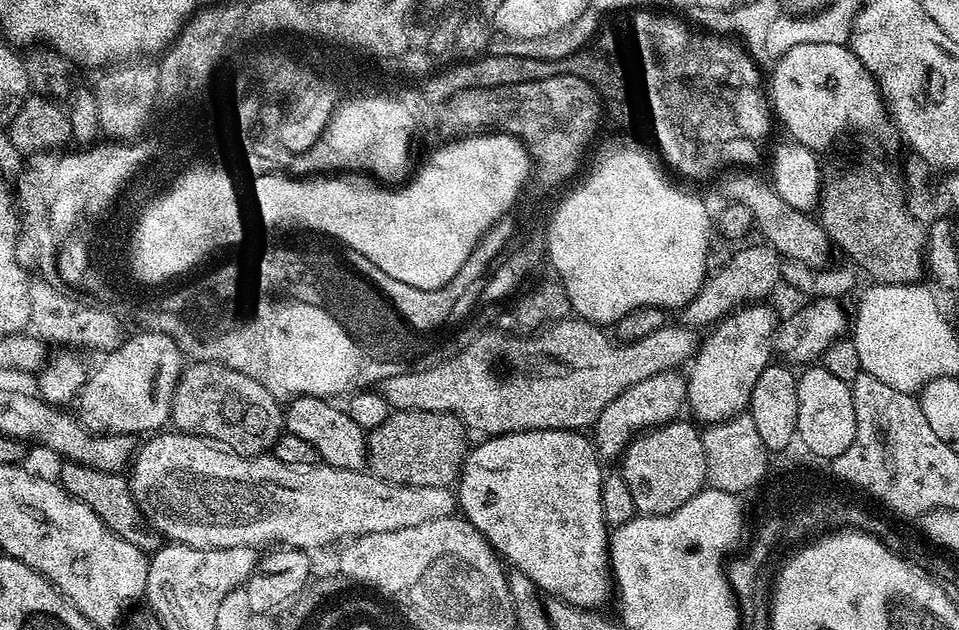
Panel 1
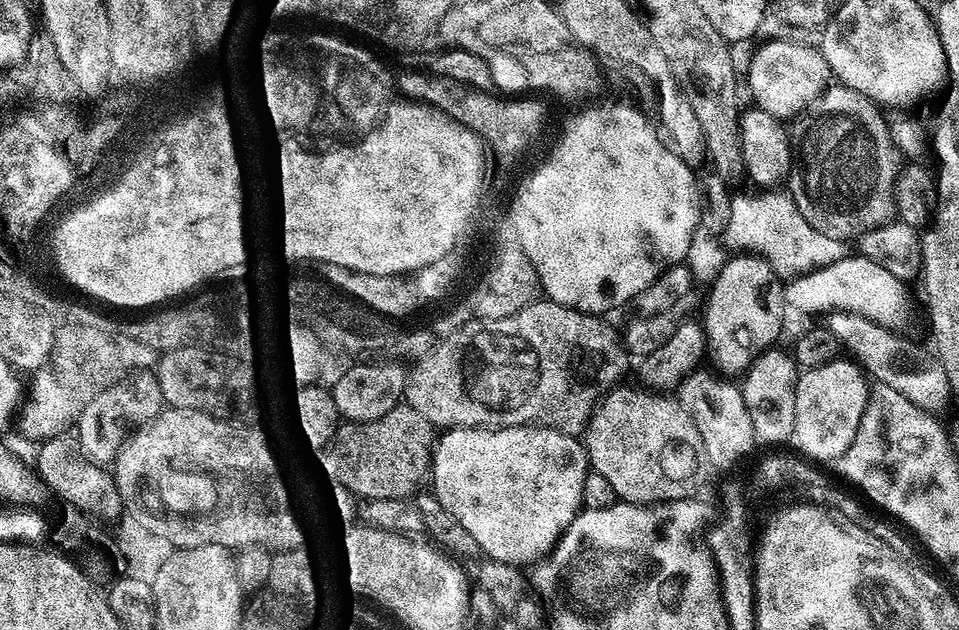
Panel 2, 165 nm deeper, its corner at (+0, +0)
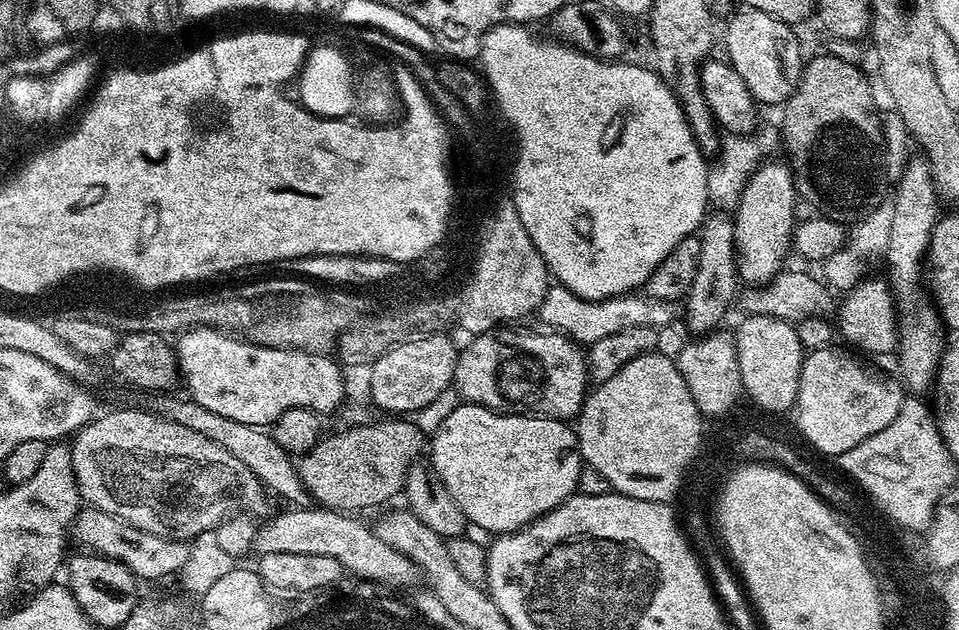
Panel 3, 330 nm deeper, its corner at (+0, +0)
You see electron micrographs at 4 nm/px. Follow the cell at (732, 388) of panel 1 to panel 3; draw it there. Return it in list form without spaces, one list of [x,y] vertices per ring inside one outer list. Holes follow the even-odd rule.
[[[764,162],[756,169],[756,172],[749,178],[745,185],[745,190],[740,196],[734,209],[734,219],[732,225],[734,226],[734,242],[736,243],[736,275],[745,285],[763,285],[768,283],[772,277],[778,275],[785,267],[784,259],[790,256],[790,249],[792,246],[792,233],[798,223],[798,215],[796,216],[796,204],[798,205],[798,193],[796,191],[796,177],[793,169],[787,163],[770,164],[774,162]]]

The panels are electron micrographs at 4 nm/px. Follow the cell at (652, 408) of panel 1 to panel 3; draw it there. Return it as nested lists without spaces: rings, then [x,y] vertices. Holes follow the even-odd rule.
[[[728,214],[712,215],[705,219],[698,232],[702,246],[702,254],[698,258],[698,274],[694,274],[692,288],[682,306],[682,320],[684,316],[693,337],[717,331],[723,325],[720,323],[723,322],[728,307],[733,307],[734,297],[738,292],[733,217]]]

